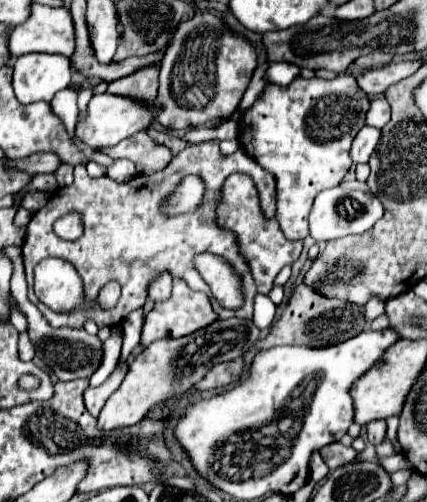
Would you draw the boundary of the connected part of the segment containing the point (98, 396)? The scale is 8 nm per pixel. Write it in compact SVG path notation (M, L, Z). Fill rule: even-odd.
M119 361L115 371L111 373L111 377L109 377L103 385L85 391L85 395L83 395L83 399L85 399L85 407L87 407L87 411L89 411L91 415L95 415L95 417L99 415L99 411L103 409L105 401L109 399L109 395L115 393L117 387L121 385L121 381L123 381L123 377L125 377L128 371L128 367L128 362ZM117 371L119 371L119 373L117 373Z

